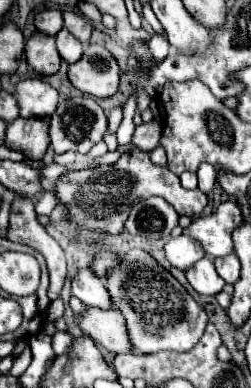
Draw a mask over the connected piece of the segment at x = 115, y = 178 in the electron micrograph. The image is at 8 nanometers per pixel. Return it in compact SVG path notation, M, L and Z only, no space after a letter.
M130 150L120 156L116 164L100 166L94 170L82 170L82 172L68 172L58 180L58 200L64 202L70 208L70 214L76 222L84 222L90 228L106 230L110 234L118 234L124 228L128 206L132 206L138 200L160 196L168 200L174 210L180 216L198 216L204 206L208 204L208 198L202 190L186 190L180 184L180 178L172 174L166 166L154 166L148 158L148 152Z

